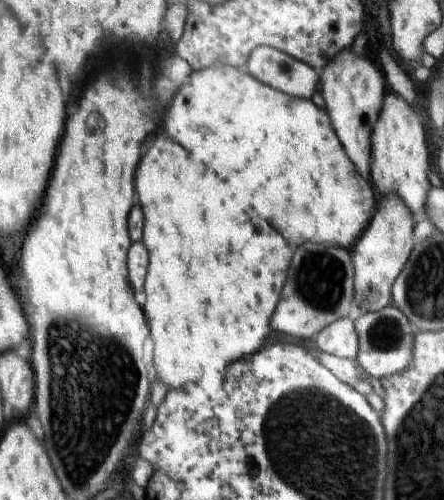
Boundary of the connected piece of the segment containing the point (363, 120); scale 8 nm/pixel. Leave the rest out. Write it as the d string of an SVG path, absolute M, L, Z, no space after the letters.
M351 48L341 50L323 67L320 74L319 92L324 97L326 112L332 126L343 143L349 159L358 172L370 184L370 135L382 108L385 93L385 75L365 55Z

